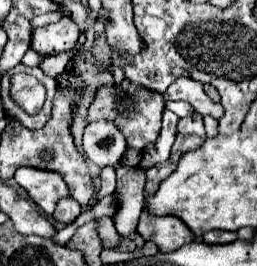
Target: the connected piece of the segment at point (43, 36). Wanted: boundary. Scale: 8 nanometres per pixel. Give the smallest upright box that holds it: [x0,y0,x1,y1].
[33,16,81,56]

